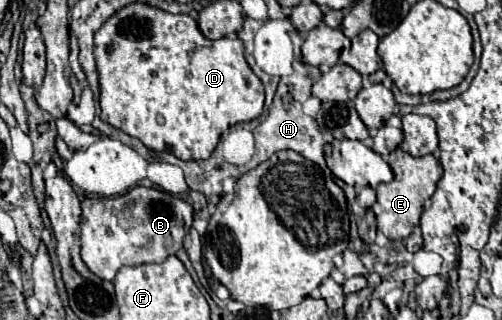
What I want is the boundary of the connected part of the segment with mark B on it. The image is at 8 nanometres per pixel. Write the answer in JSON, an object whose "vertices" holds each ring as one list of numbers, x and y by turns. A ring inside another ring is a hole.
{"vertices":[[145,186,115,198,85,198,81,210,81,258,103,280,113,280,123,266,157,264,177,254,193,224,193,208,183,198]]}

